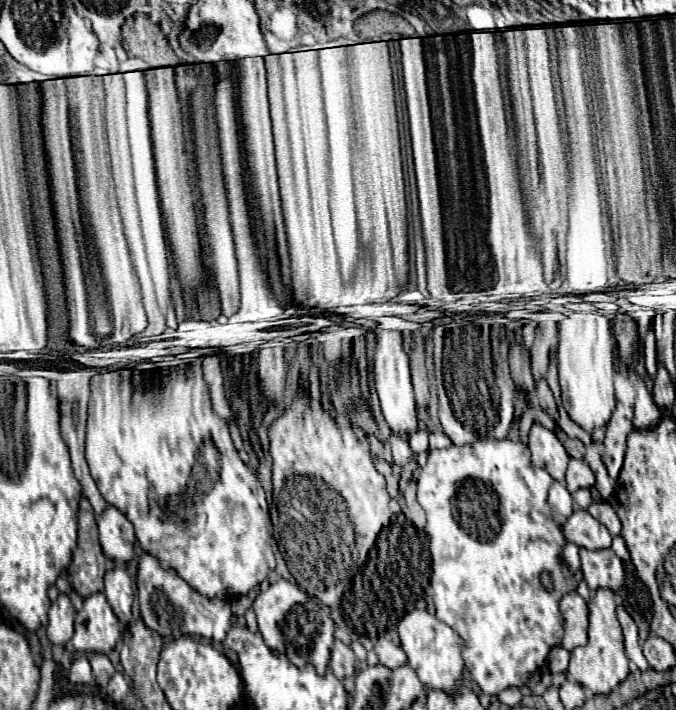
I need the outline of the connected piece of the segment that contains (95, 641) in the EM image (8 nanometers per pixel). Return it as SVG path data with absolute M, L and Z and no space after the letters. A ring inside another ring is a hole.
M91 594L75 614L75 634L65 644L69 652L109 654L121 638L119 618L113 614L105 594Z

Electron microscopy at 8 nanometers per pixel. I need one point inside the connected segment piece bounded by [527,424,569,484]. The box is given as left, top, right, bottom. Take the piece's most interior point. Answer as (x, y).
(547, 451)

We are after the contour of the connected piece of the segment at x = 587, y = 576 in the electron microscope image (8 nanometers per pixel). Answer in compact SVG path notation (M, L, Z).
M579 550L581 556L581 572L583 580L591 590L595 588L611 588L619 590L625 580L625 570L621 558L613 554L613 550Z

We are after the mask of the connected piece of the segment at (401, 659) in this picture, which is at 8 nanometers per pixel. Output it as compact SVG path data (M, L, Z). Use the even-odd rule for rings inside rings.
M381 636L377 642L375 642L375 654L379 656L379 662L383 664L383 666L387 666L387 668L399 668L399 666L403 666L405 662L407 662L407 656L405 656L405 652L401 650L401 648L397 648L397 646L393 646L393 642L389 640L389 638L385 638L385 636Z

